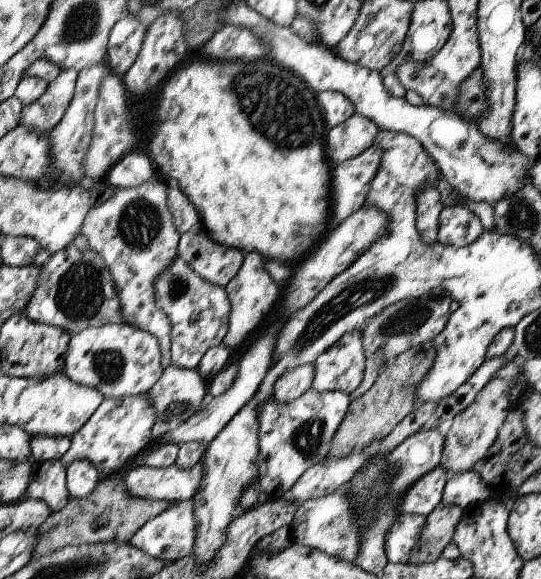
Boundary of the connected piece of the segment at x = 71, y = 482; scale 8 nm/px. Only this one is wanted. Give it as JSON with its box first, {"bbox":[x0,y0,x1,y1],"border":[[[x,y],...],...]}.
{"bbox":[66,459,101,499],"border":[[[85,459],[73,461],[66,468],[66,487],[72,498],[87,499],[97,488],[101,478],[99,469]]]}

